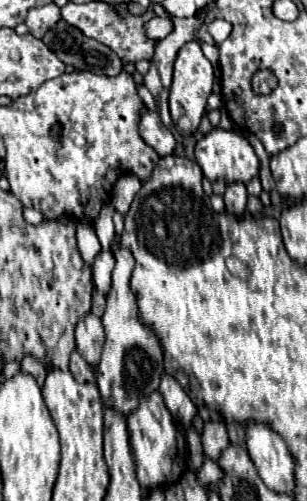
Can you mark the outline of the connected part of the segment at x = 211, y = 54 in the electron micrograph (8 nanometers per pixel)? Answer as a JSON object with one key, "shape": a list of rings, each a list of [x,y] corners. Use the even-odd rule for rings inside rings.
{"shape":[[[197,39],[197,42],[200,44],[202,51],[207,57],[209,61],[211,61],[211,64],[214,68],[214,74],[216,78],[221,77],[221,71],[220,71],[220,66],[219,66],[219,52],[217,47],[214,47],[213,45],[205,44],[201,40]]]}

